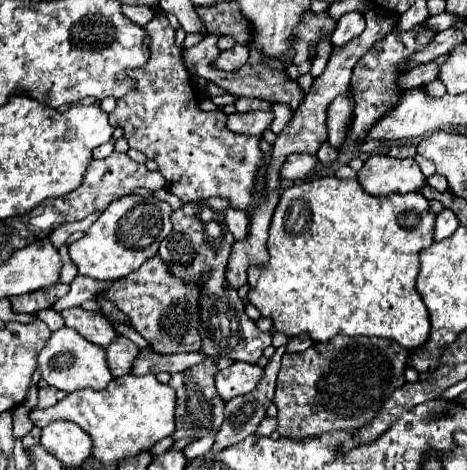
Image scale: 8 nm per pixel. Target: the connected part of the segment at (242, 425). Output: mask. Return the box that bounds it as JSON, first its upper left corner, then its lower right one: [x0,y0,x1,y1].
[211,346,285,452]

